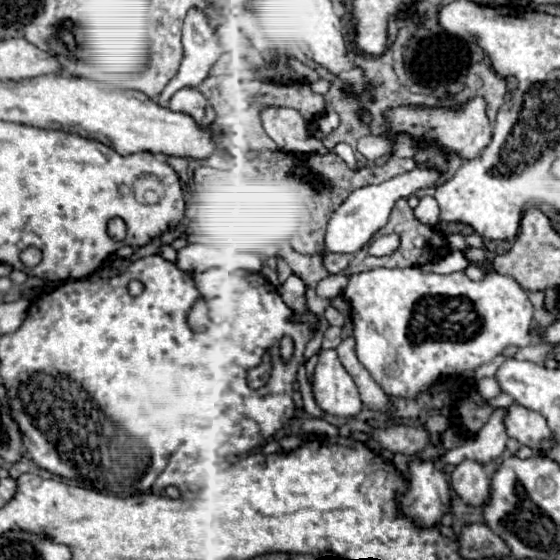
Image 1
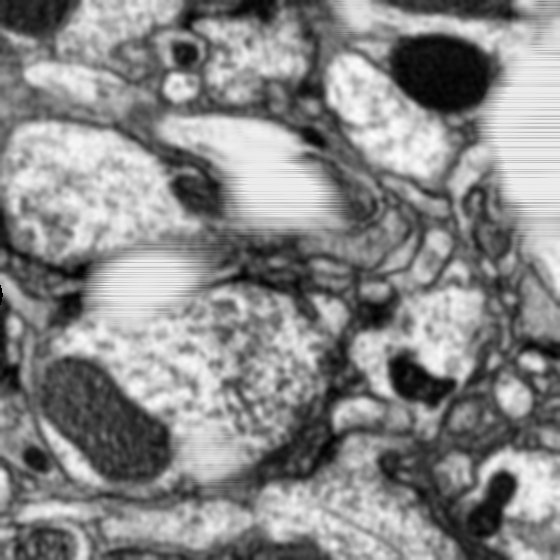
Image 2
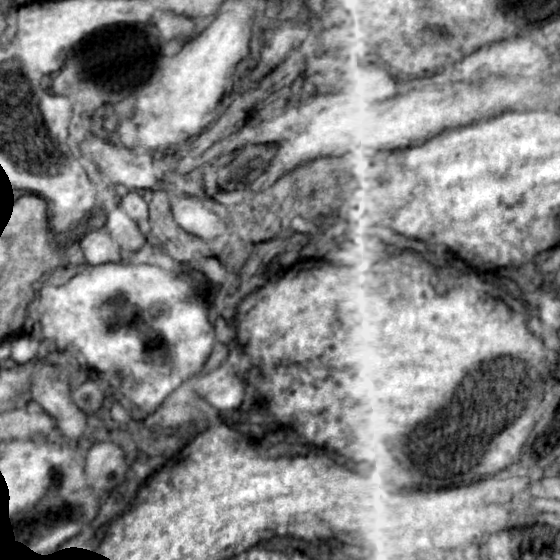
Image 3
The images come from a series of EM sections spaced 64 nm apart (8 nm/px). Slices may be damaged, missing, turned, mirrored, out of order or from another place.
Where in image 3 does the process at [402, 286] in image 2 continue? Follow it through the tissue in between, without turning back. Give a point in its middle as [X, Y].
[122, 229]

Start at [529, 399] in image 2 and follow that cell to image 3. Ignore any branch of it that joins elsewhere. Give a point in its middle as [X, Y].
[50, 393]

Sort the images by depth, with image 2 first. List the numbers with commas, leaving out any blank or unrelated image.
2, 3, 1

